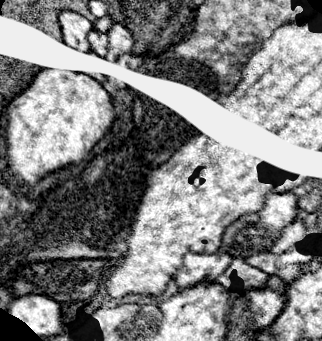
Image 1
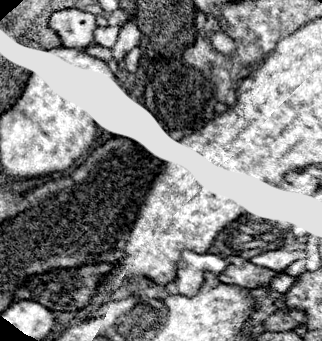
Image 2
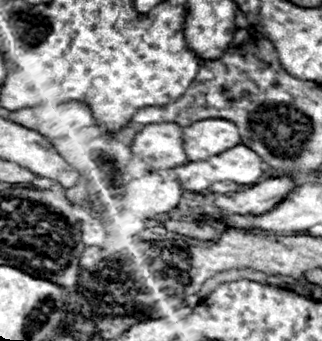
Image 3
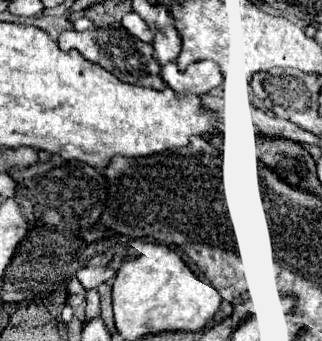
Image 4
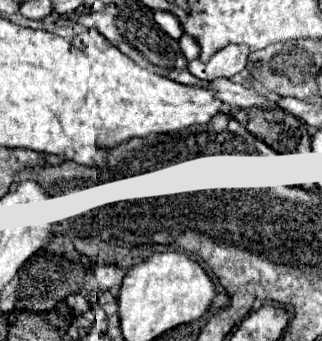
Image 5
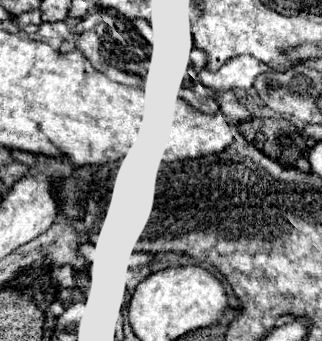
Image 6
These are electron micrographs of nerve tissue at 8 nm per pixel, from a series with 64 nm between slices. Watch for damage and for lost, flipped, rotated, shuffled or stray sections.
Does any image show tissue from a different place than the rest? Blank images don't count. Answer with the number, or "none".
3

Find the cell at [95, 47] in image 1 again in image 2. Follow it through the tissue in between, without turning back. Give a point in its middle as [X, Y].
[105, 36]

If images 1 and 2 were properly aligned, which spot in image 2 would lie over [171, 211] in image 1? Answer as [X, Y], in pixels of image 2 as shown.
[160, 217]

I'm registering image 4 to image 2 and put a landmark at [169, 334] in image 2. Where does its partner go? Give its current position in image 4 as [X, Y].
[273, 62]

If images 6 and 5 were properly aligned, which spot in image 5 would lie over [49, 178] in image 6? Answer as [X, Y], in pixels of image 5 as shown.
[57, 175]

